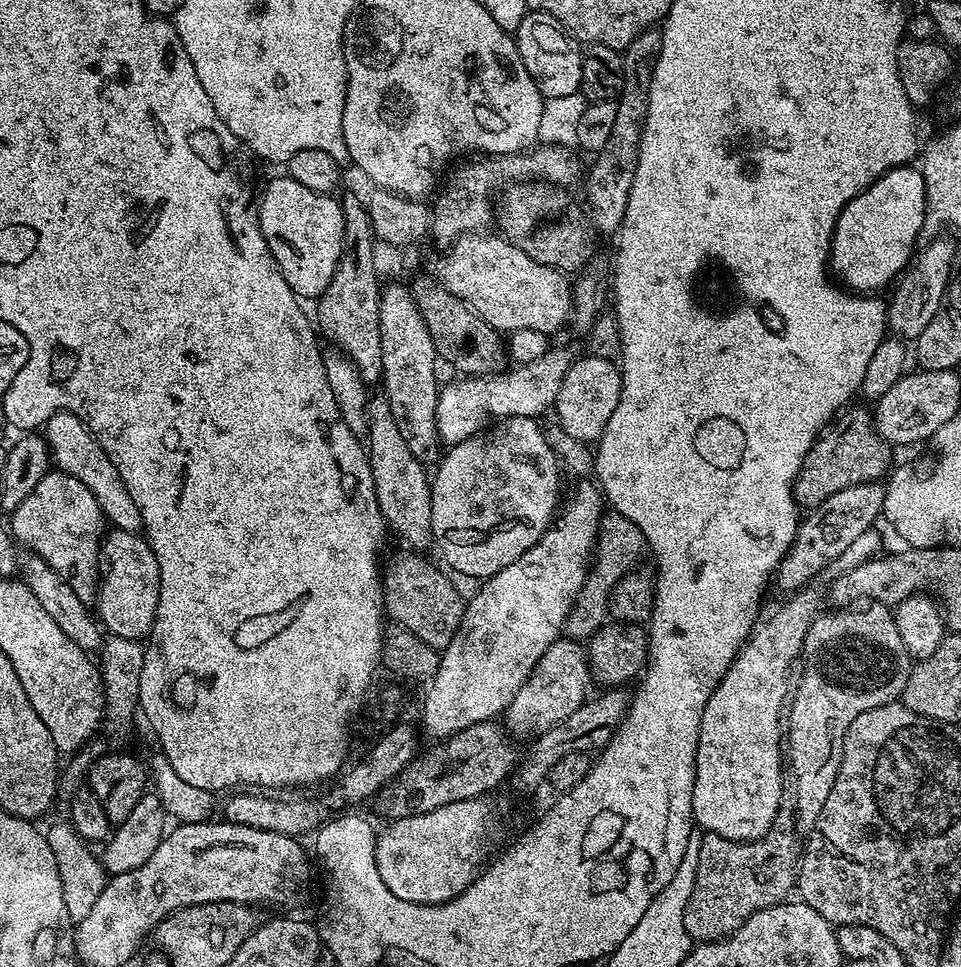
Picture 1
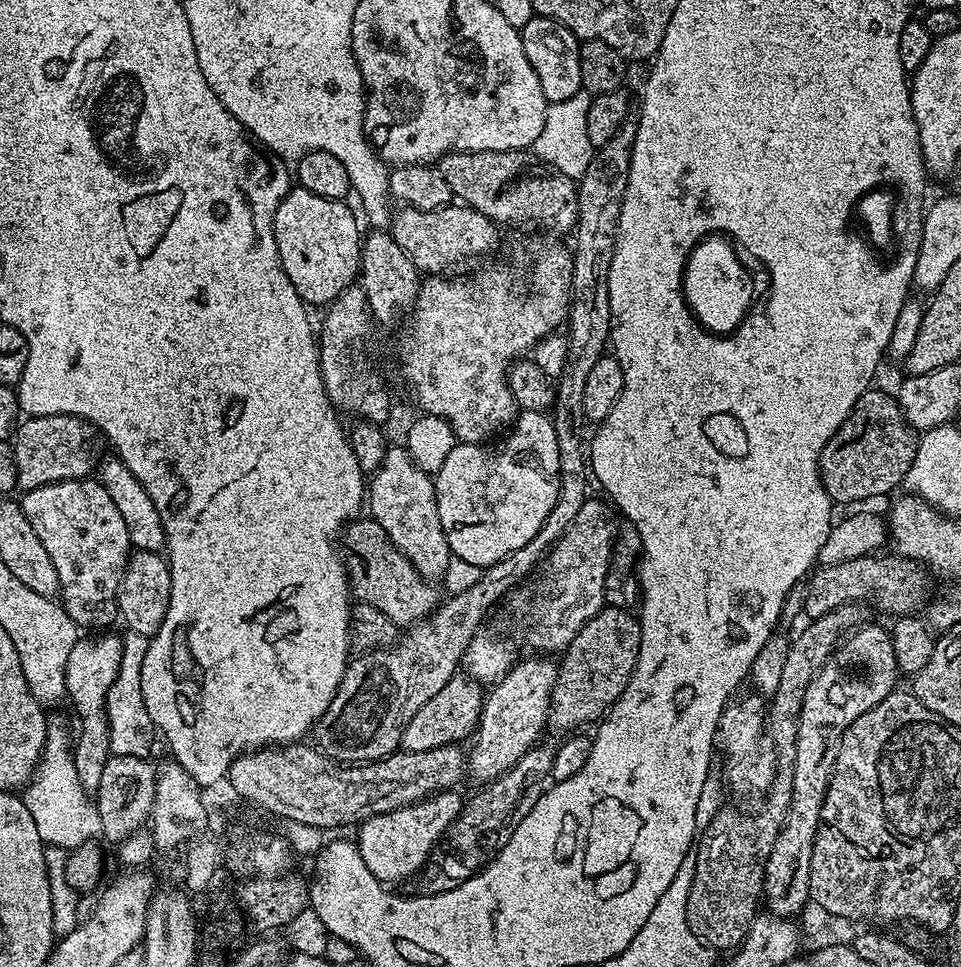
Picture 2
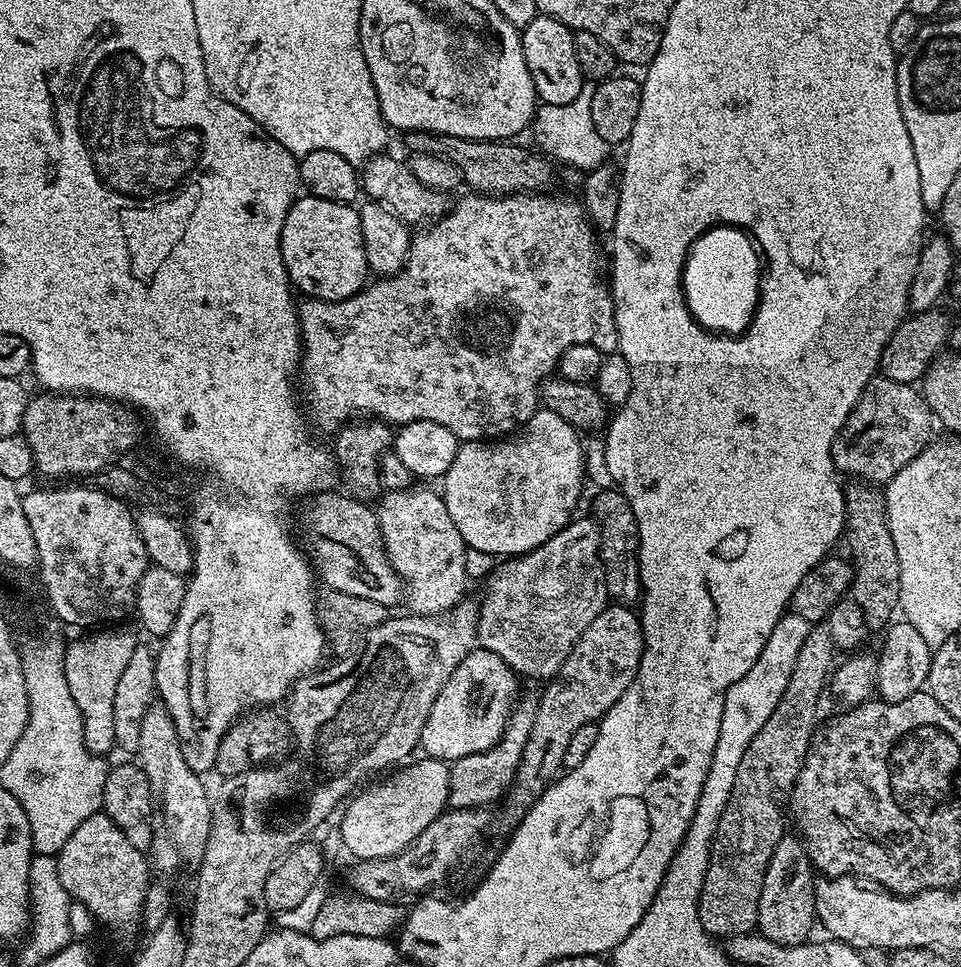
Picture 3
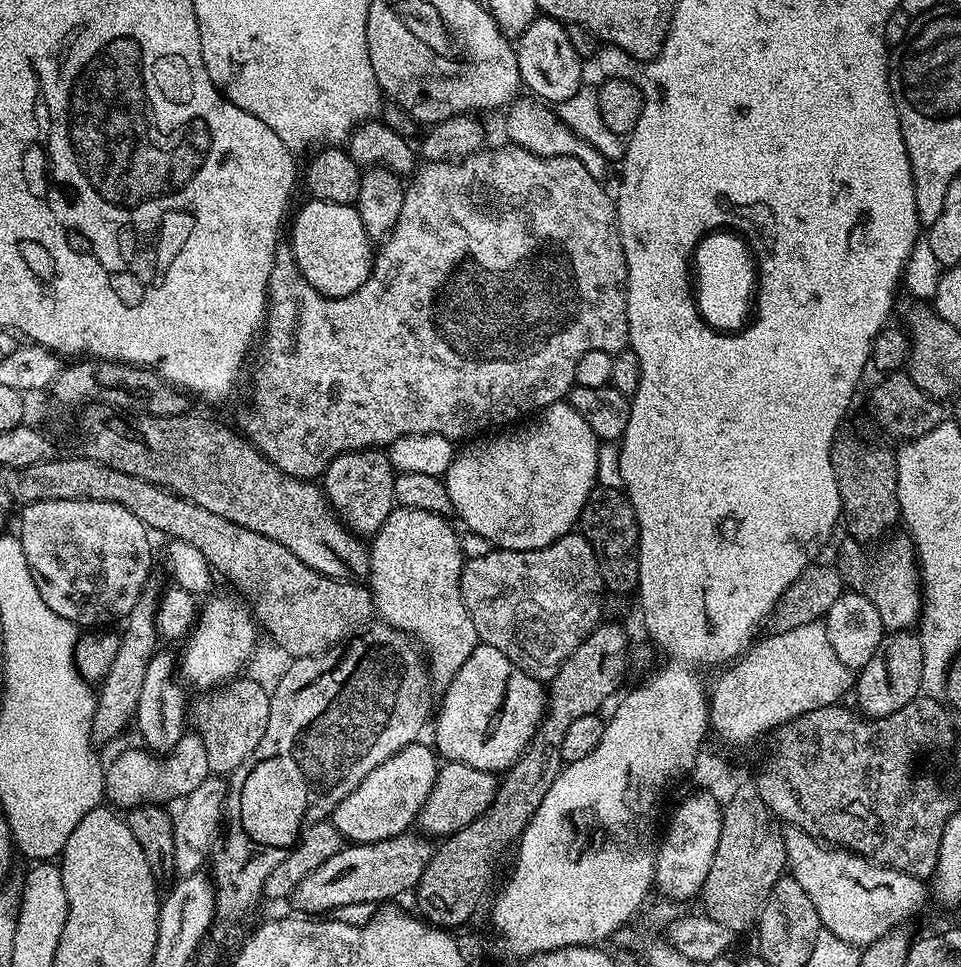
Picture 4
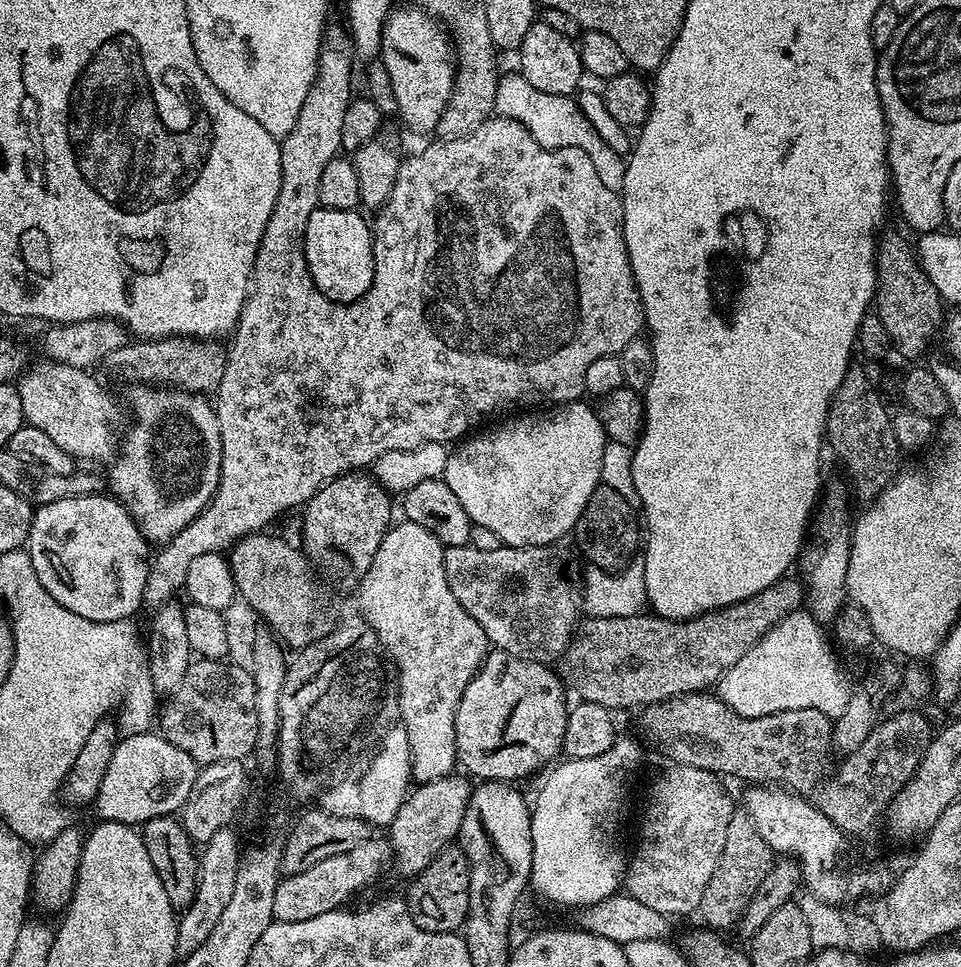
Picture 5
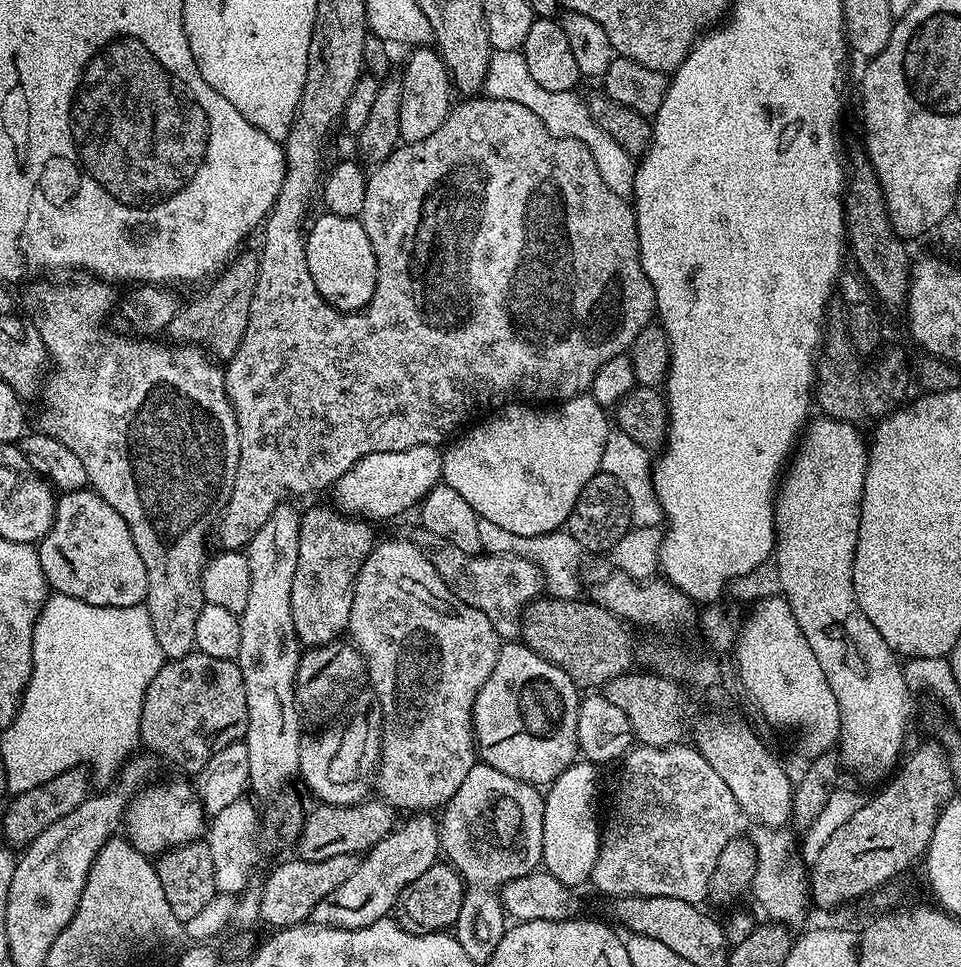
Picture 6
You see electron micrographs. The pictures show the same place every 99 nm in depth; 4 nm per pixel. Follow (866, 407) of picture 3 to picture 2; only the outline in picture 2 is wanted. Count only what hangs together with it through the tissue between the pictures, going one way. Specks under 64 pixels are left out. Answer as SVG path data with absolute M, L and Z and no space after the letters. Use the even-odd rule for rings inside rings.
M869 390L854 402L850 414L826 442L820 455L820 481L837 505L884 496L903 485L914 462L918 433L910 427L895 395Z

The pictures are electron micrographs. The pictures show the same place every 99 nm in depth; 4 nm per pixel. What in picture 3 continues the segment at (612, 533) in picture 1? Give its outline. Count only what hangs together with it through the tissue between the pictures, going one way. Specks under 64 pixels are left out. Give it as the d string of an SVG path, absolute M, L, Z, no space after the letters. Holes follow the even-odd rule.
M579 518L573 519L558 534L554 534L554 538L550 538L534 551L526 552L523 556L513 556L505 559L503 562L497 563L493 567L491 574L483 581L482 587L484 587L484 597L479 597L478 600L480 617L478 618L478 630L476 631L476 639L479 647L498 654L498 658L506 661L512 667L512 671L521 677L533 676L534 679L540 680L539 682L551 680L562 666L562 662L566 662L566 658L570 654L574 642L578 642L582 630L586 630L586 626L590 626L590 622L594 622L594 618L598 618L598 614L606 607L610 600L608 591L604 585L604 567L600 561L600 531L598 530L596 521L591 518L585 518L585 520L579 520Z

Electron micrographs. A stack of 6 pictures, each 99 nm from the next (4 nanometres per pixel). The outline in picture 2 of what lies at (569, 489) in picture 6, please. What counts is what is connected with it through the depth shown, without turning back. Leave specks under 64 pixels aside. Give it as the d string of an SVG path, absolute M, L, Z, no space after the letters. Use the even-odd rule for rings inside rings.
M521 411L504 438L501 444L457 442L450 454L446 454L446 462L442 462L434 474L438 518L442 518L442 530L452 554L482 570L494 562L502 562L514 554L514 550L522 550L522 546L526 546L526 542L530 542L538 530L542 530L542 522L546 522L550 510L554 510L558 502L560 451L558 434L551 419L543 412Z

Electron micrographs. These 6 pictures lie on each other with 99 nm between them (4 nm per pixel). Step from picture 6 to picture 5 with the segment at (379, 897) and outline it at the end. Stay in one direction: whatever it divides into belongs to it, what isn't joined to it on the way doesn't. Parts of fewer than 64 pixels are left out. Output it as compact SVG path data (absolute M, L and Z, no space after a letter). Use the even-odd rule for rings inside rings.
M464 774L425 780L413 787L386 833L392 846L394 868L407 878L415 878L419 872L426 870L426 866L430 866L430 862L434 862L434 858L438 858L438 854L459 837L473 789L473 781Z

